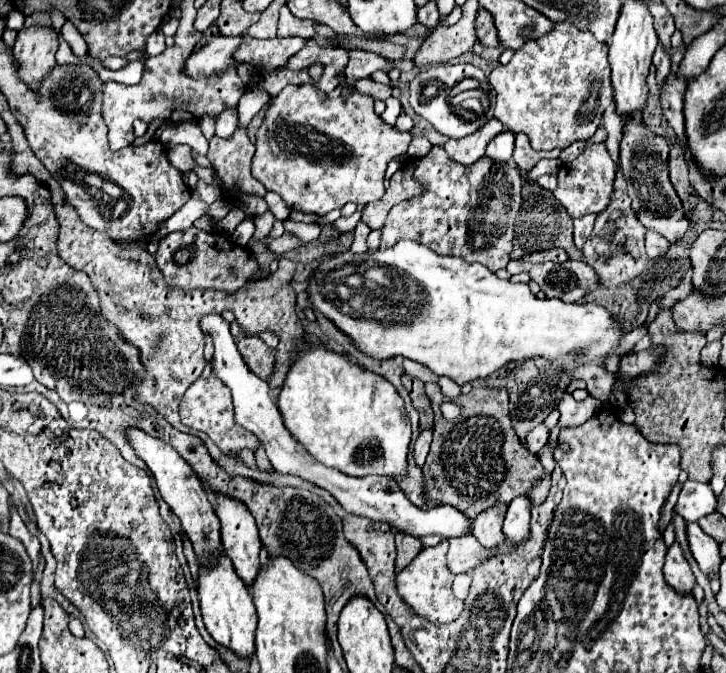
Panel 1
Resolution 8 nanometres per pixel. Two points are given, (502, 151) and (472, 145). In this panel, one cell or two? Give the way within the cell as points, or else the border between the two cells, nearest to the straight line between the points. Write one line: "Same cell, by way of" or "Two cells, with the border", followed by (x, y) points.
Two cells, with the border (486, 155), (487, 144), (489, 144), (489, 142), (495, 136), (498, 136), (501, 132), (504, 132), (506, 129)

